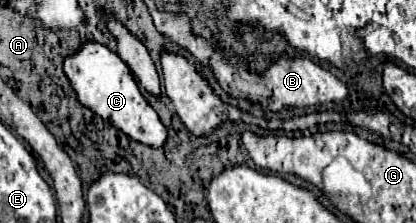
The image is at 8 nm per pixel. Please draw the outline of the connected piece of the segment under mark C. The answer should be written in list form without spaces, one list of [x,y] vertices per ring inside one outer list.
[[[81,42],[75,54],[65,56],[63,60],[63,72],[67,80],[71,82],[71,88],[77,94],[77,100],[93,110],[97,116],[101,116],[105,122],[115,126],[117,130],[125,132],[137,142],[149,144],[149,146],[163,146],[167,138],[167,128],[161,124],[157,112],[149,106],[149,102],[143,98],[137,78],[133,78],[133,72],[129,70],[127,62],[119,58],[117,52],[109,50],[107,46],[99,42]]]

